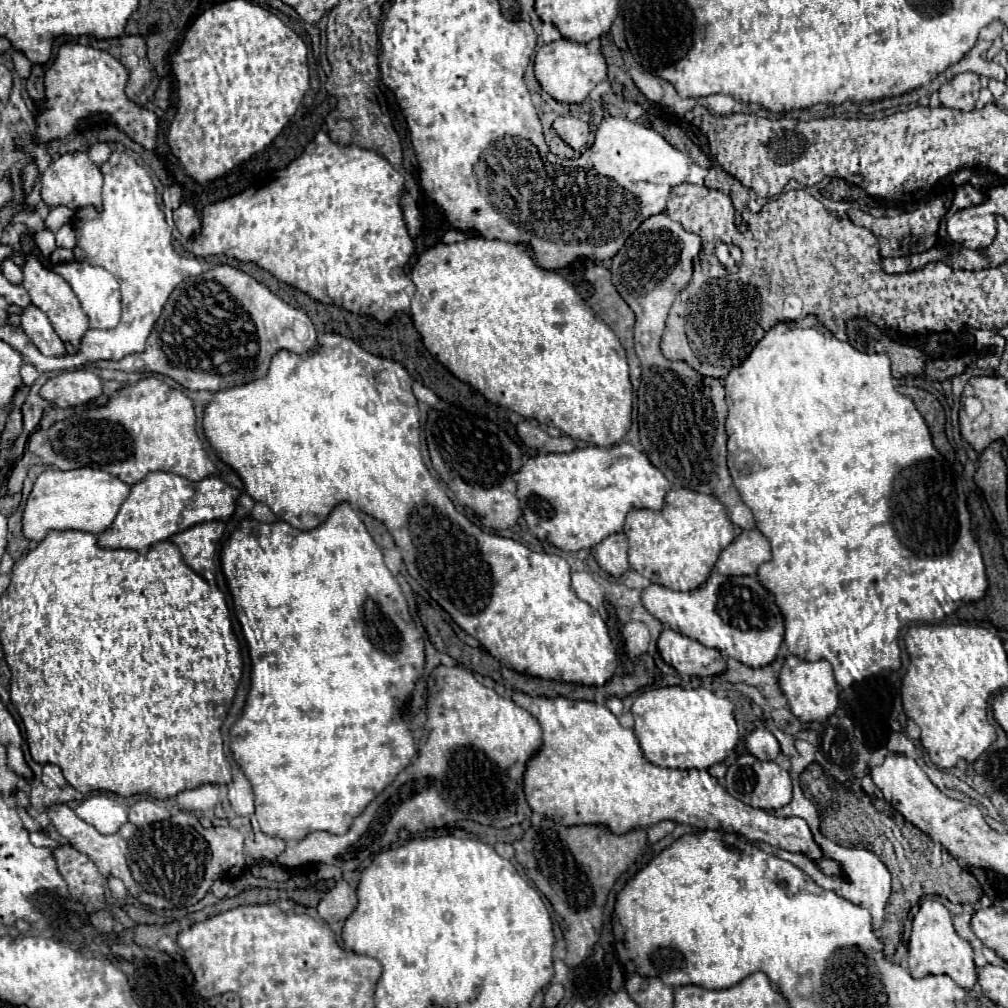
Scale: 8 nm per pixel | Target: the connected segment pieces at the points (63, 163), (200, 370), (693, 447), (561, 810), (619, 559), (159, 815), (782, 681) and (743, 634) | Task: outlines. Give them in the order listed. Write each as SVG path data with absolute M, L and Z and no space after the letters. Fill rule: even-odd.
M75 151L75 153L65 153L51 161L51 165L41 177L41 197L49 207L65 205L69 209L81 209L85 205L95 205L99 209L101 207L101 185L103 185L103 175L99 167L89 161L87 153Z
M217 265L209 271L203 271L197 277L183 279L183 283L175 287L141 355L127 355L121 361L101 361L95 365L107 367L107 369L121 369L121 371L137 371L137 373L153 371L153 373L169 375L171 379L175 379L177 383L181 383L183 387L191 391L199 391L199 389L221 391L221 389L229 389L229 387L243 385L243 383L263 377L267 373L271 357L279 349L289 349L293 353L305 355L315 345L317 345L315 327L303 311L281 301L263 283L243 273L241 269L231 267L231 265Z
M667 213L653 215L641 223L641 227L627 239L627 243L613 257L611 281L619 295L633 309L635 321L635 353L641 361L641 383L639 405L645 409L639 415L641 445L651 463L663 471L673 487L685 487L691 491L719 497L725 503L729 519L741 529L753 529L755 521L751 509L741 501L737 489L733 489L731 475L727 471L727 435L725 435L725 387L719 379L703 377L695 369L683 363L675 365L665 359L659 343L665 329L665 321L671 303L681 289L687 287L693 275L693 259L701 253L703 241L685 231L679 223L669 219ZM677 367L677 371L675 371ZM695 403L697 403L697 425L695 425Z
M515 691L511 699L529 711L543 729L543 743L527 761L523 791L533 811L561 825L607 825L613 833L649 827L663 819L695 829L735 831L747 841L765 841L773 847L799 851L819 859L827 875L839 873L839 863L821 859L809 825L799 817L775 817L763 809L741 803L707 775L707 771L681 771L653 765L645 759L633 729L619 725L617 717L599 703L565 697L531 697Z
M623 531L613 533L605 537L597 547L595 547L595 559L599 567L613 575L621 577L625 571L629 571L629 559L627 559L627 537Z
M141 799L141 801L137 801L137 803L133 803L129 807L129 821L133 825L145 825L145 823L155 823L155 821L165 821L169 817L171 817L169 811L163 805L151 801L151 799Z
M787 657L781 673L779 673L779 687L789 703L789 711L799 721L823 721L829 719L837 705L839 705L839 691L833 677L833 669L829 661L803 661L797 657Z
M717 571L695 591L671 591L651 583L643 589L643 607L663 623L705 647L715 647L723 655L733 657L749 667L763 667L775 661L783 643L783 617L775 605L775 597L755 577L725 577Z

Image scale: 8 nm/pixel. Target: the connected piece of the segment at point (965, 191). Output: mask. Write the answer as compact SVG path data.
M961 185L961 187L957 187L957 193L955 193L955 199L953 199L953 205L951 205L951 209L947 211L945 219L951 217L955 211L965 209L967 205L973 205L971 199L983 199L983 193L977 191L975 187L971 187L971 185Z

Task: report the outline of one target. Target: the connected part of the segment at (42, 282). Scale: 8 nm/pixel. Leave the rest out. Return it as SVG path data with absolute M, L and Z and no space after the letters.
M25 255L25 263L23 263L23 287L27 289L27 293L29 293L29 297L31 297L31 303L37 305L37 307L49 317L49 321L51 321L55 333L57 333L63 341L71 343L73 347L79 347L81 337L83 337L85 331L89 329L89 319L87 319L87 315L83 313L83 309L81 309L81 305L79 305L79 299L75 297L75 293L73 293L73 289L69 287L69 283L67 283L61 275L53 273L51 269L47 269L47 267L37 259L37 255Z

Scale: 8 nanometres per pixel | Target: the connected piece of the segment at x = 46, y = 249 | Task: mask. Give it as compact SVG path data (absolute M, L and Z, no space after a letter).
M49 229L39 231L39 233L35 235L35 244L44 257L49 257L56 249L56 240L55 237L53 237L53 231L49 231Z

